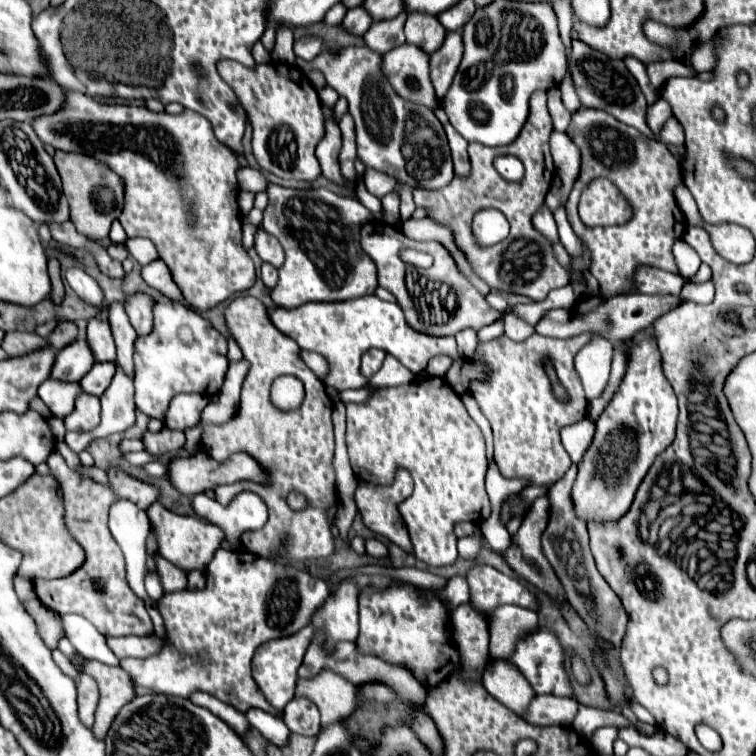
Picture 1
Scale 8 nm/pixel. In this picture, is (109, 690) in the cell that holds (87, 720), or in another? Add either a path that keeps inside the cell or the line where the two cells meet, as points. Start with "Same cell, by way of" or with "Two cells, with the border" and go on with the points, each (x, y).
Two cells, with the border (78, 674), (90, 675), (96, 681), (96, 684), (99, 688), (99, 702), (95, 712), (95, 722), (92, 726), (92, 729)

